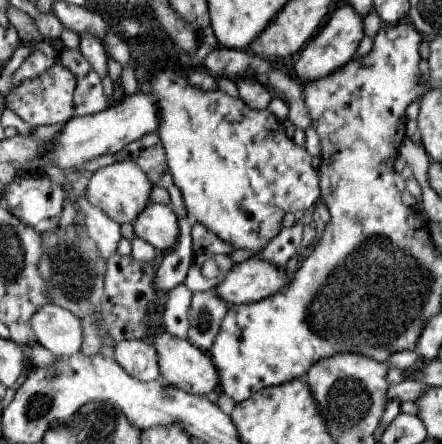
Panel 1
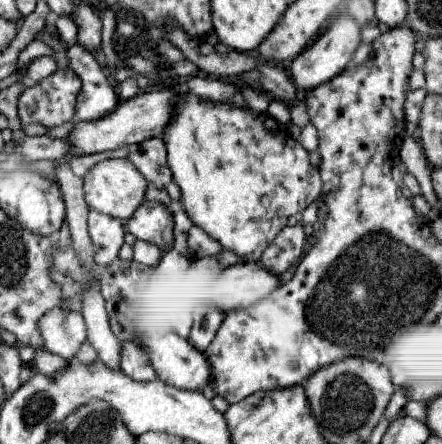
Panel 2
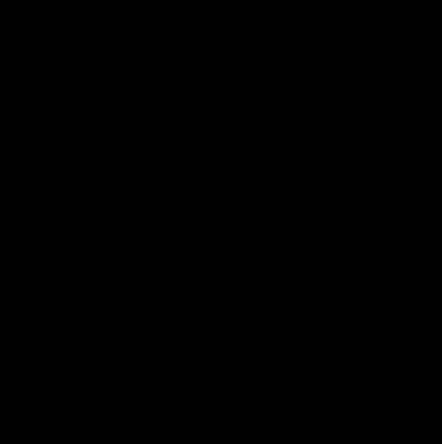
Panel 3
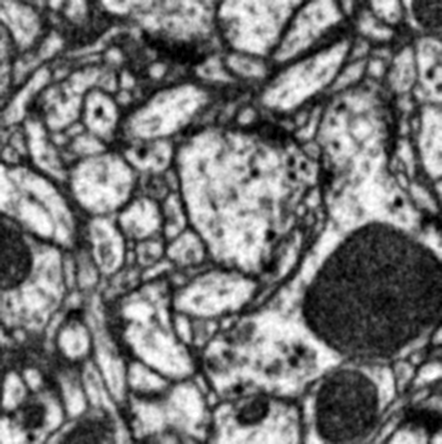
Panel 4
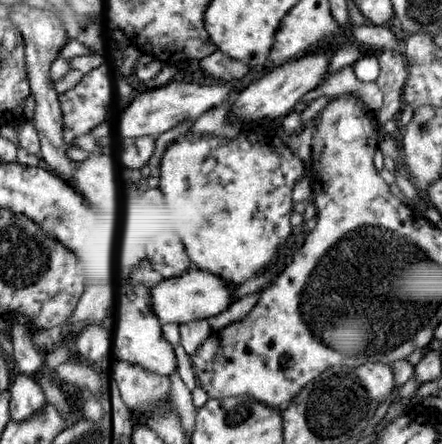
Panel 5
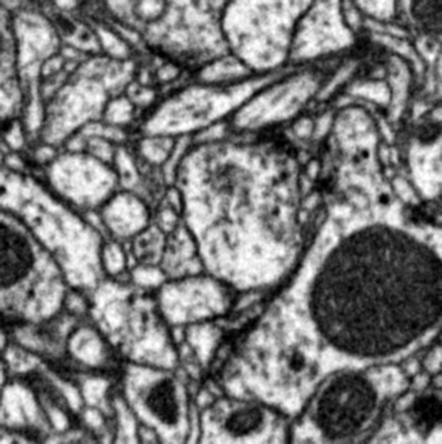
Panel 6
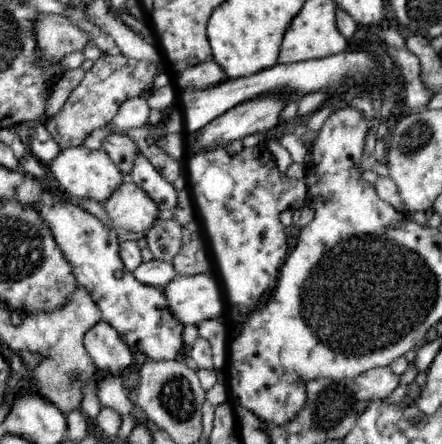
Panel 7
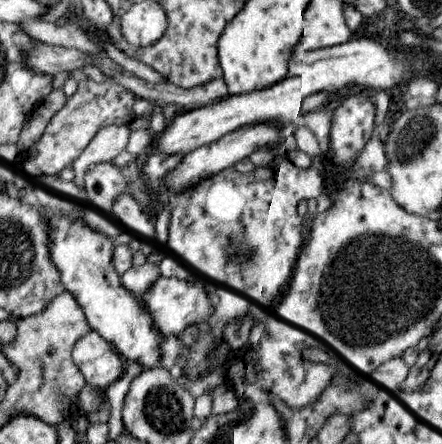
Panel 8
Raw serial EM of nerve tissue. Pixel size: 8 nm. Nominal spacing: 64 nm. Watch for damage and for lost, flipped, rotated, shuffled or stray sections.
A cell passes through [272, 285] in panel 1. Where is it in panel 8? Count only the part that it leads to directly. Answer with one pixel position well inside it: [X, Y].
[175, 305]

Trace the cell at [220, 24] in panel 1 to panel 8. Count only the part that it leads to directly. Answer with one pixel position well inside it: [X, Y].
[255, 50]

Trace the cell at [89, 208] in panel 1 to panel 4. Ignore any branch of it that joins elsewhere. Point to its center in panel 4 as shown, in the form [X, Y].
[108, 245]

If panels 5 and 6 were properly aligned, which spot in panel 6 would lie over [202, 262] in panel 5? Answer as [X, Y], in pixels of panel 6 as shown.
[216, 263]

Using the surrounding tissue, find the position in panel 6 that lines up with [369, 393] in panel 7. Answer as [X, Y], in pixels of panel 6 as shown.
[385, 389]

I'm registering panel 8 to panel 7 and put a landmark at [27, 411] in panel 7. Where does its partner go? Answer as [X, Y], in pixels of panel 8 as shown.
[17, 420]

